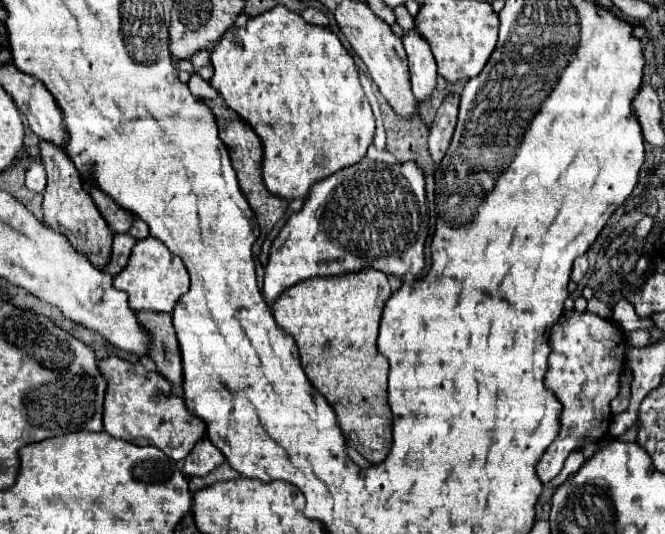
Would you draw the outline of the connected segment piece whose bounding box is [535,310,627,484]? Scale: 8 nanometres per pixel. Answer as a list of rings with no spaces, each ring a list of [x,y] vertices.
[[[565,310],[559,318],[559,322],[549,332],[549,372],[545,378],[545,384],[555,392],[559,402],[563,404],[561,410],[561,428],[559,436],[553,440],[553,444],[545,450],[545,454],[539,458],[535,472],[543,484],[553,480],[567,460],[567,456],[579,448],[583,448],[587,442],[601,440],[603,432],[609,428],[611,420],[611,408],[609,402],[619,394],[619,376],[625,366],[625,348],[627,348],[627,334],[617,326],[617,322],[609,318],[601,318],[591,312],[577,312],[577,310]]]

